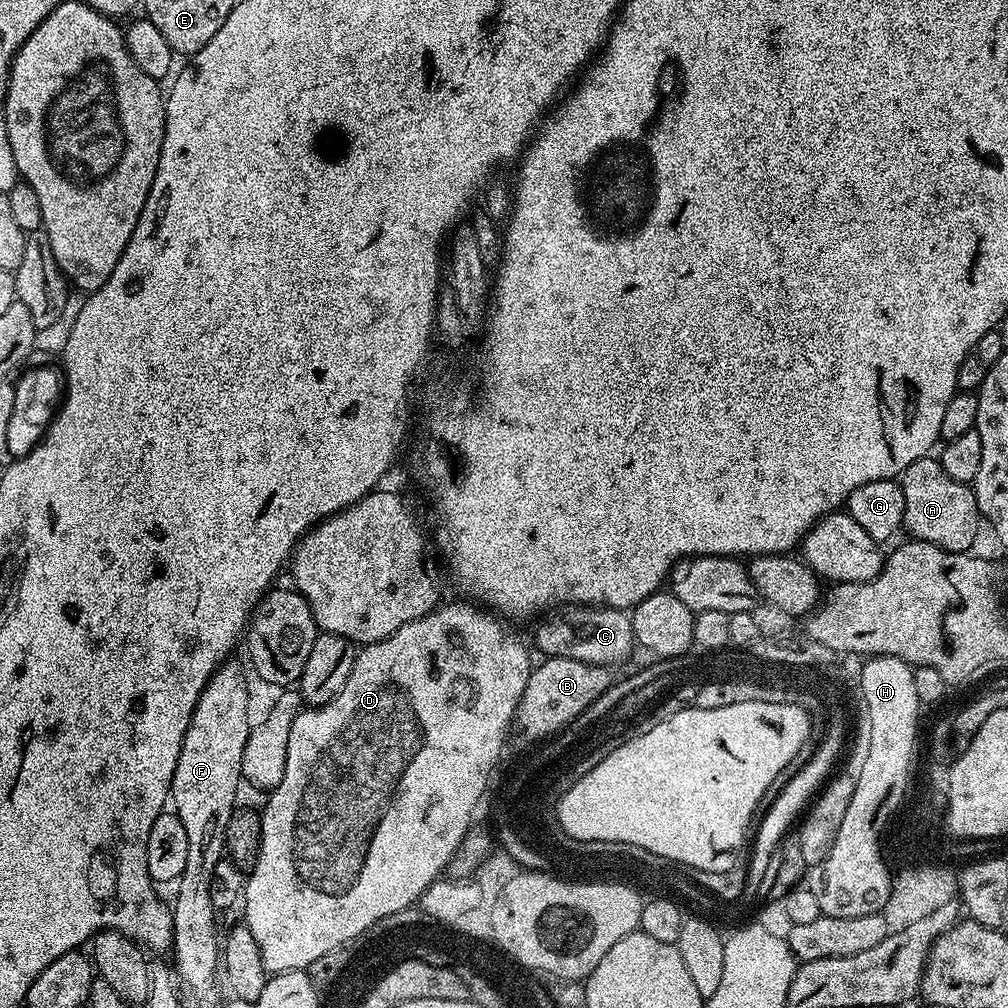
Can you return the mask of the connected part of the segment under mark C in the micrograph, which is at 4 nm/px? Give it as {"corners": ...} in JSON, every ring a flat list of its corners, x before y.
{"corners":[[564,602,545,611,540,618,536,624,536,644,544,651,545,657,565,656,587,664,617,666,634,649,632,617,622,608]]}

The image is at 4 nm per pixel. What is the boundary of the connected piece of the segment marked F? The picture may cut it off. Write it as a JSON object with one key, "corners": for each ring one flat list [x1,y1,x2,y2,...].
{"corners":[[232,663,221,664,200,693,172,775,170,804,182,826,186,826,186,838,190,841,186,862,190,866,196,860,210,859,215,848,225,847,232,807,242,785,242,754,250,729,248,684,243,670]]}

